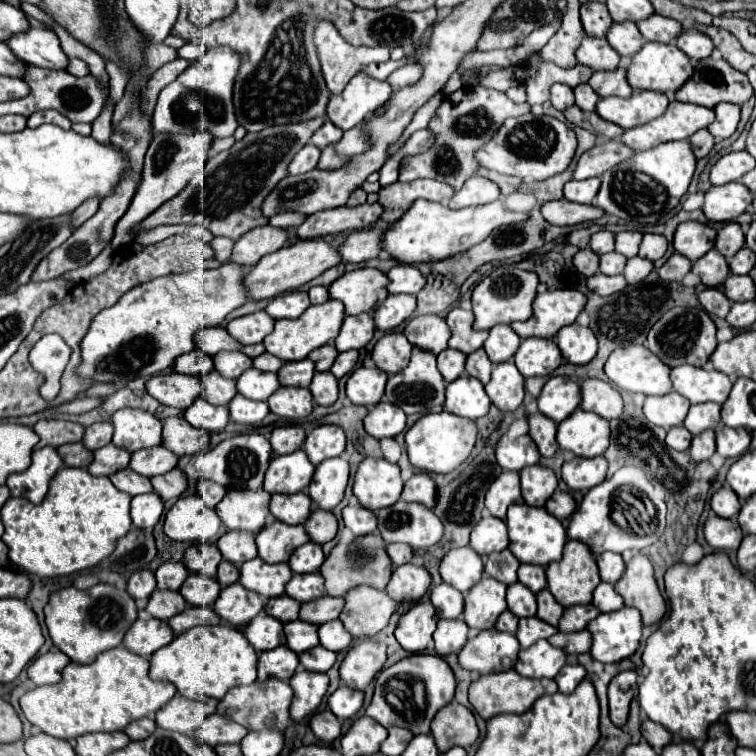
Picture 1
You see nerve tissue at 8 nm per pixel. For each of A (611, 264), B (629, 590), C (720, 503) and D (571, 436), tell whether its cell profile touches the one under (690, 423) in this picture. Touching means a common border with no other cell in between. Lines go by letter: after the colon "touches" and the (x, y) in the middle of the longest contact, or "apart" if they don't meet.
A: apart
B: apart
C: apart
D: apart

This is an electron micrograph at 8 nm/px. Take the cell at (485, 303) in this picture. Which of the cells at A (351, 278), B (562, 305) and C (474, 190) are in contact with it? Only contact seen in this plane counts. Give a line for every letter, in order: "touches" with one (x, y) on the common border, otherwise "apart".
A: apart
B: touches (531, 313)
C: apart

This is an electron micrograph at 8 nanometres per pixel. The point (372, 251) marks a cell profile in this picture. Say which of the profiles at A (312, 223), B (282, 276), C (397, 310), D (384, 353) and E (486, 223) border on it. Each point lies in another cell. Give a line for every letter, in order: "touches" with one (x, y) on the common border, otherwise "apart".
A: touches (356, 229)
B: touches (338, 254)
C: apart
D: apart
E: touches (380, 237)

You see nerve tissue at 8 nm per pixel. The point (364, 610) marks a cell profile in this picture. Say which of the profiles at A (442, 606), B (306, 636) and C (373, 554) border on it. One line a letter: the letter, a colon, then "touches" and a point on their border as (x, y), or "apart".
A: apart
B: apart
C: touches (364, 584)

